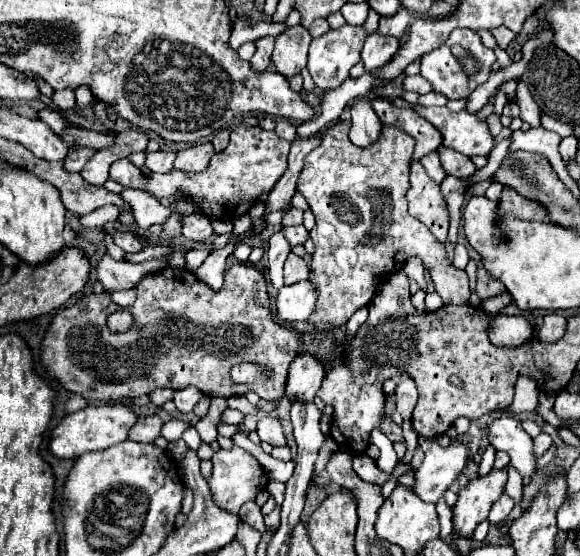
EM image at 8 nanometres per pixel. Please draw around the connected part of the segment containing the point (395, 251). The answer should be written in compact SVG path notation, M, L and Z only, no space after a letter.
M351 120L339 122L337 126L329 128L329 132L325 132L325 140L321 142L321 148L313 150L307 156L303 172L297 182L297 190L305 196L317 220L315 228L309 232L311 240L315 242L311 280L317 284L317 292L319 292L317 308L311 316L311 322L315 322L317 328L345 324L357 308L371 302L379 282L383 280L381 276L389 276L401 270L403 262L409 256L419 256L423 260L425 268L431 274L431 282L435 284L435 290L439 292L445 304L469 302L471 292L469 292L469 278L465 270L455 268L447 256L445 244L437 242L435 236L429 232L429 228L407 212L405 192L409 190L409 168L415 150L415 138L403 132L401 128L383 126L375 144L371 144L369 148L359 148L349 140L349 130L351 130Z

